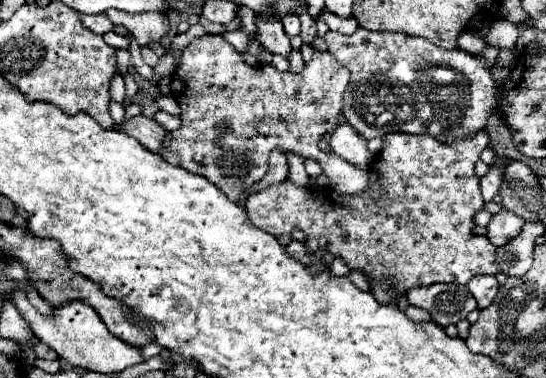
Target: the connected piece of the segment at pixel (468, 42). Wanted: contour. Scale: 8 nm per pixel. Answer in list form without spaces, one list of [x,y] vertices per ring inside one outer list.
[[[463,31],[459,35],[459,47],[463,47],[465,51],[483,51],[483,45],[485,41],[477,35],[473,35],[471,31]]]

